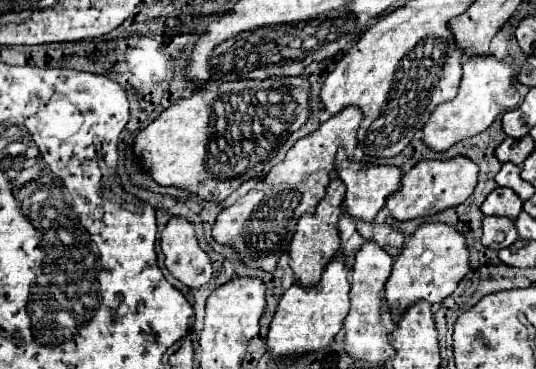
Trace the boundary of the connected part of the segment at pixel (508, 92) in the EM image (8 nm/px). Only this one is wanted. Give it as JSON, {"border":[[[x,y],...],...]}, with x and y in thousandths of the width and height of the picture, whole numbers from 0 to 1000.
{"border":[[[881,146],[866,168],[866,201],[858,222],[858,244],[851,266],[840,276],[828,276],[810,298],[802,325],[791,341],[791,385],[806,407],[836,407],[847,385],[858,385],[862,374],[884,369],[907,341],[914,341],[925,314],[937,304],[959,298],[970,287],[970,255],[959,233],[959,184],[948,163],[922,157],[918,146]]]}

